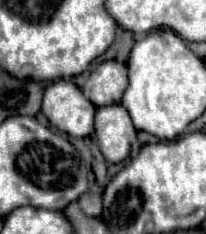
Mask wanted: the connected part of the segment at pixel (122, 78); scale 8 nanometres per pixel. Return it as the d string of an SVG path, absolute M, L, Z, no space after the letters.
M103 61L99 63L87 83L83 85L83 95L91 99L97 107L121 103L123 91L127 89L127 67L119 61Z

